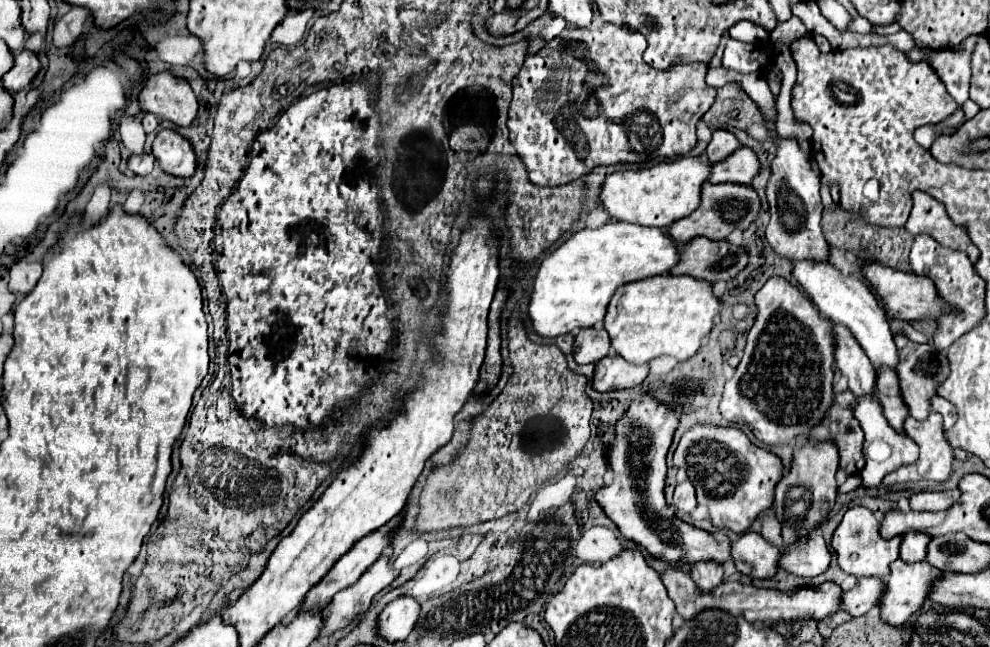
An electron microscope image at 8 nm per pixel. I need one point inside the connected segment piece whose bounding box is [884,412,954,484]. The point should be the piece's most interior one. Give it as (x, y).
(935, 463)

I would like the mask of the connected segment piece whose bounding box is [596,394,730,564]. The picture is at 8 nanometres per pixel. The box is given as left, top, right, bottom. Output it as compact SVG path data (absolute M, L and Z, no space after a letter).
M648 394L638 396L614 426L616 438L608 450L608 466L614 472L614 480L612 484L604 484L596 492L596 502L602 506L604 514L618 526L622 536L636 542L658 560L672 564L716 560L724 564L724 560L730 556L730 542L718 544L712 534L682 522L674 514L674 508L670 508L664 500L666 452L672 444L676 426L678 418L670 406Z

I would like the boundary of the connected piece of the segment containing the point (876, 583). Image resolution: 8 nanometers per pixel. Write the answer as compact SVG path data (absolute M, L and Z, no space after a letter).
M858 578L856 586L848 592L842 592L842 610L848 612L852 618L858 618L862 614L866 614L874 604L874 600L878 600L878 588L880 588L882 580L880 578Z

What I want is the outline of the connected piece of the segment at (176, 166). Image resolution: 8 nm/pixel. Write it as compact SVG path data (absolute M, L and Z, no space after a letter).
M162 130L156 134L154 146L152 146L154 156L160 162L160 168L178 178L190 178L194 176L196 170L196 154L192 144L180 136L174 130Z

